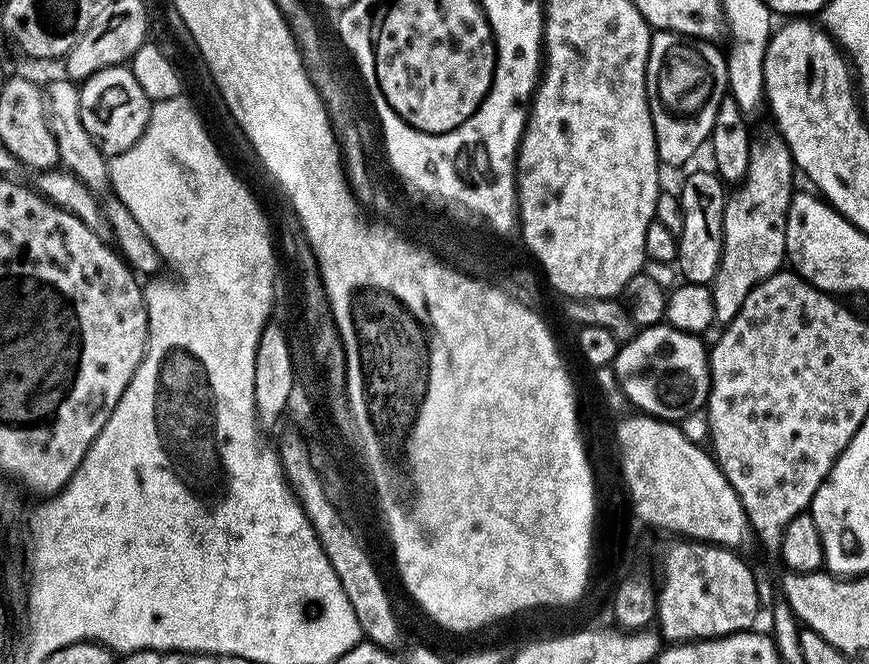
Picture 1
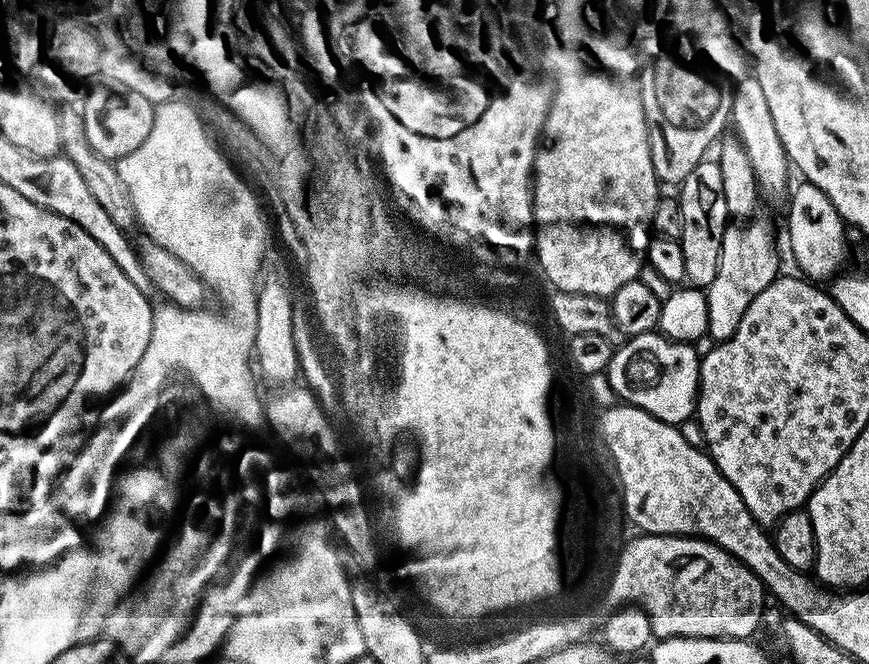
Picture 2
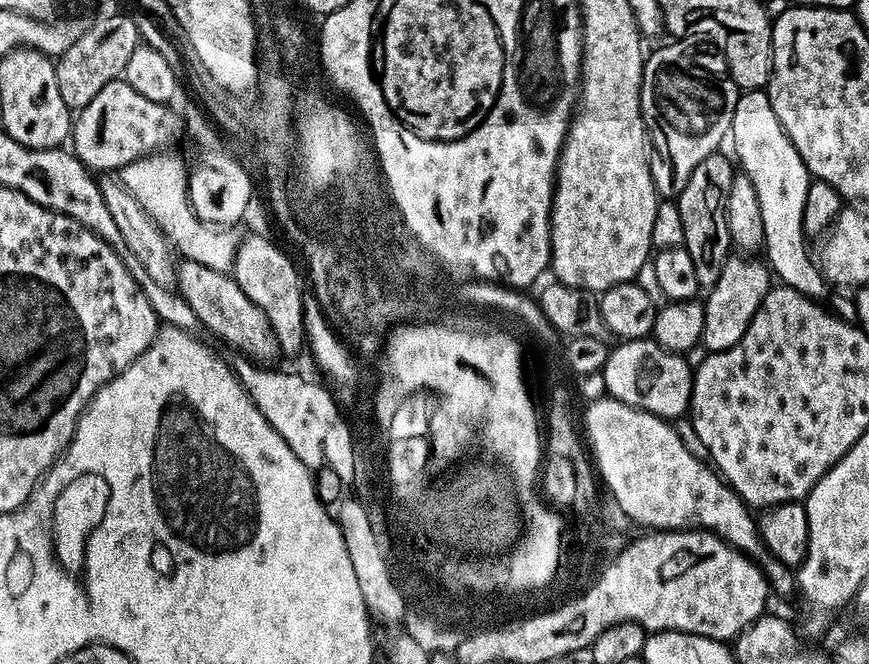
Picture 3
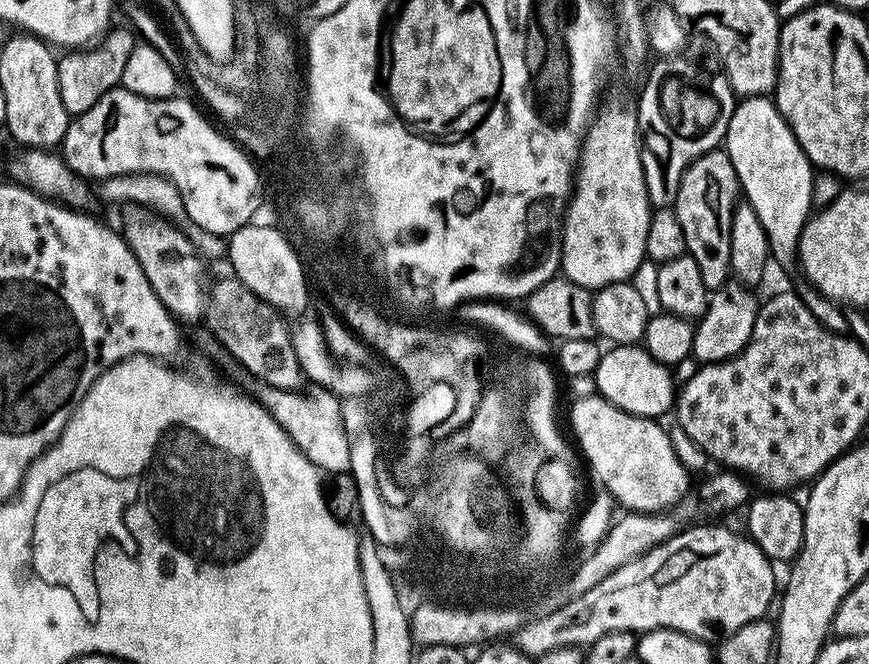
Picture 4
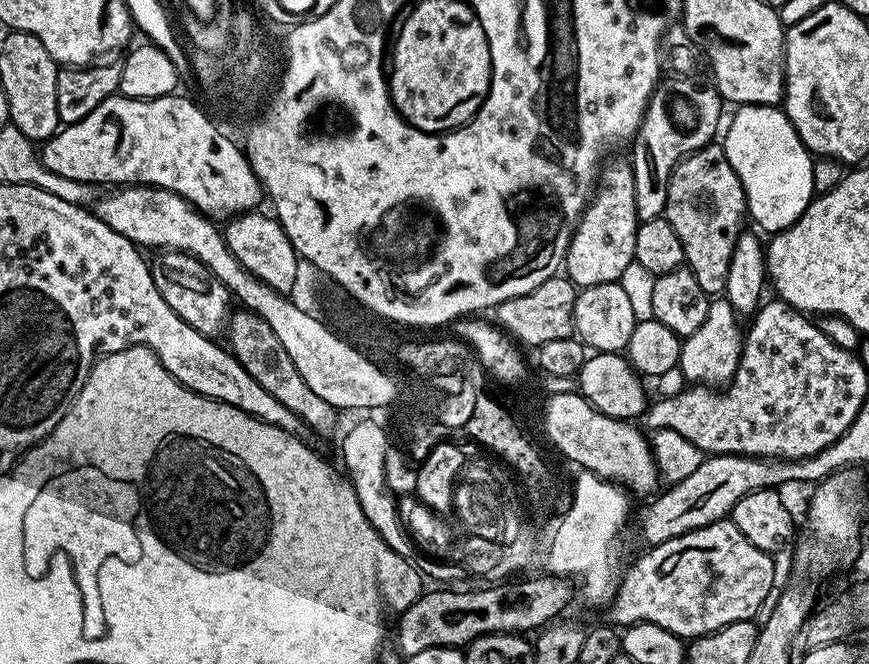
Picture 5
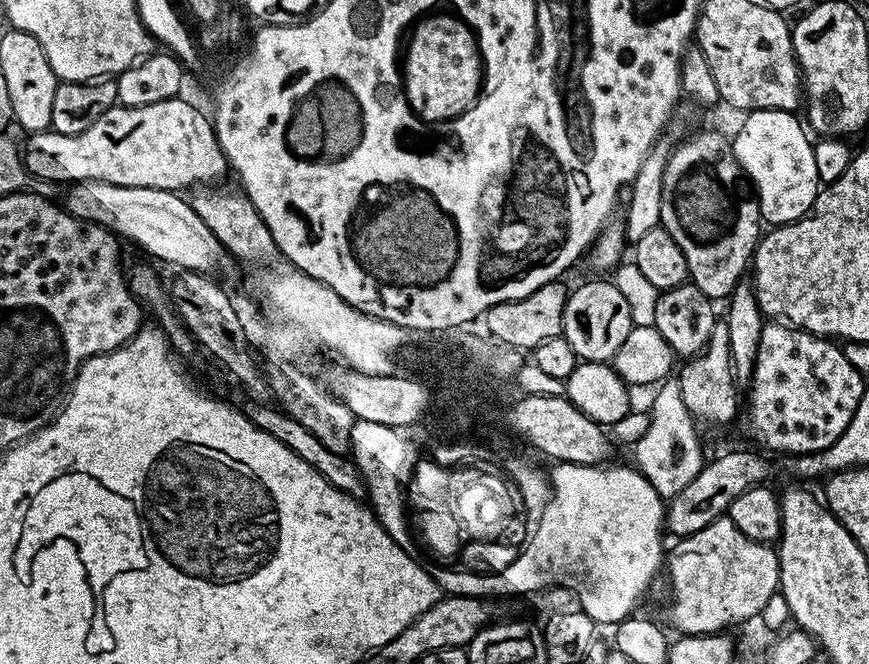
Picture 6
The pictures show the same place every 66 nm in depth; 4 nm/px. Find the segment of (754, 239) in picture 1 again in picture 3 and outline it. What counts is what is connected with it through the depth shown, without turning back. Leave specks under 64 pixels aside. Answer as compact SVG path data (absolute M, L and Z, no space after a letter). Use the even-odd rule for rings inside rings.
M748 254L729 255L728 261L722 266L722 274L718 274L718 282L707 289L708 300L703 301L704 306L704 325L702 326L702 344L708 352L721 352L730 350L740 339L742 334L746 334L746 326L750 326L750 318L762 306L762 298L766 298L770 287L770 269L763 259L753 258Z

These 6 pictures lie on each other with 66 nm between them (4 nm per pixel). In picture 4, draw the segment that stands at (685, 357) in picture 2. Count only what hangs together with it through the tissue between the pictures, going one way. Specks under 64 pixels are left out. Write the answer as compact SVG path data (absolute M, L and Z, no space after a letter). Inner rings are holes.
M618 344L603 353L594 377L596 391L616 407L630 415L663 418L674 408L678 391L677 381L672 381L673 369L658 362L647 348L635 344ZM609 351L609 352L608 352Z

